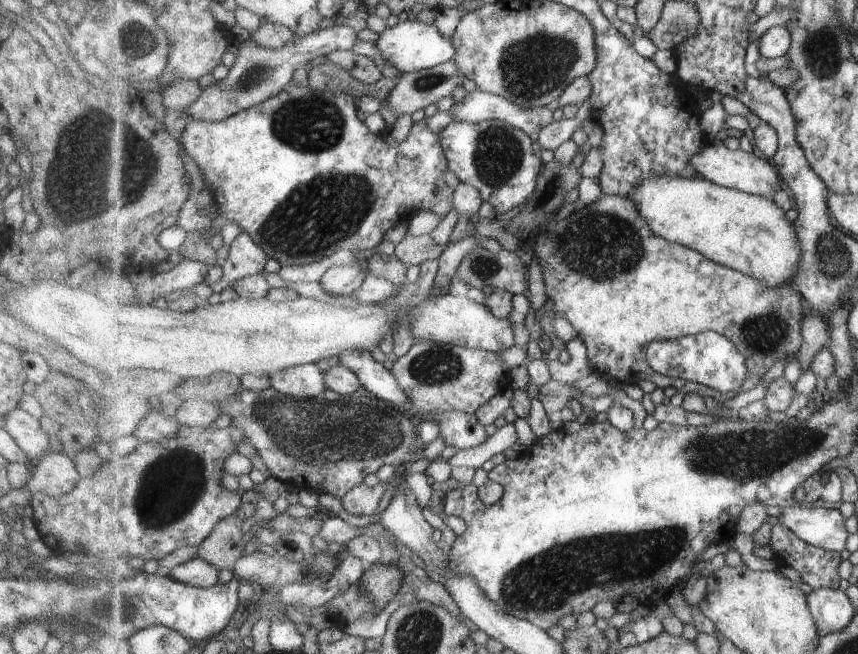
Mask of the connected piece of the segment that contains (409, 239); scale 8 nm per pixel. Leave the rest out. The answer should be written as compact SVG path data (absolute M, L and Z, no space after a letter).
M408 232L395 246L395 255L407 266L423 264L425 260L433 258L437 259L441 252L443 249L438 247L433 236L428 234L415 236Z

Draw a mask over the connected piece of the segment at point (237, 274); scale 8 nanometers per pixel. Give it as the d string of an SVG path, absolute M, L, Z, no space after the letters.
M247 232L239 233L230 244L228 257L221 262L224 282L236 282L257 273L263 273L269 256Z

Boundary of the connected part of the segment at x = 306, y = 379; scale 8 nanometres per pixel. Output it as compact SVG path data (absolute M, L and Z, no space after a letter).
M317 364L291 366L271 374L271 387L281 394L300 399L320 398L327 390L325 373Z

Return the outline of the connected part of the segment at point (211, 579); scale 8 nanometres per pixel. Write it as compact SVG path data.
M199 556L185 564L172 567L168 576L197 587L212 587L219 582L219 570Z

